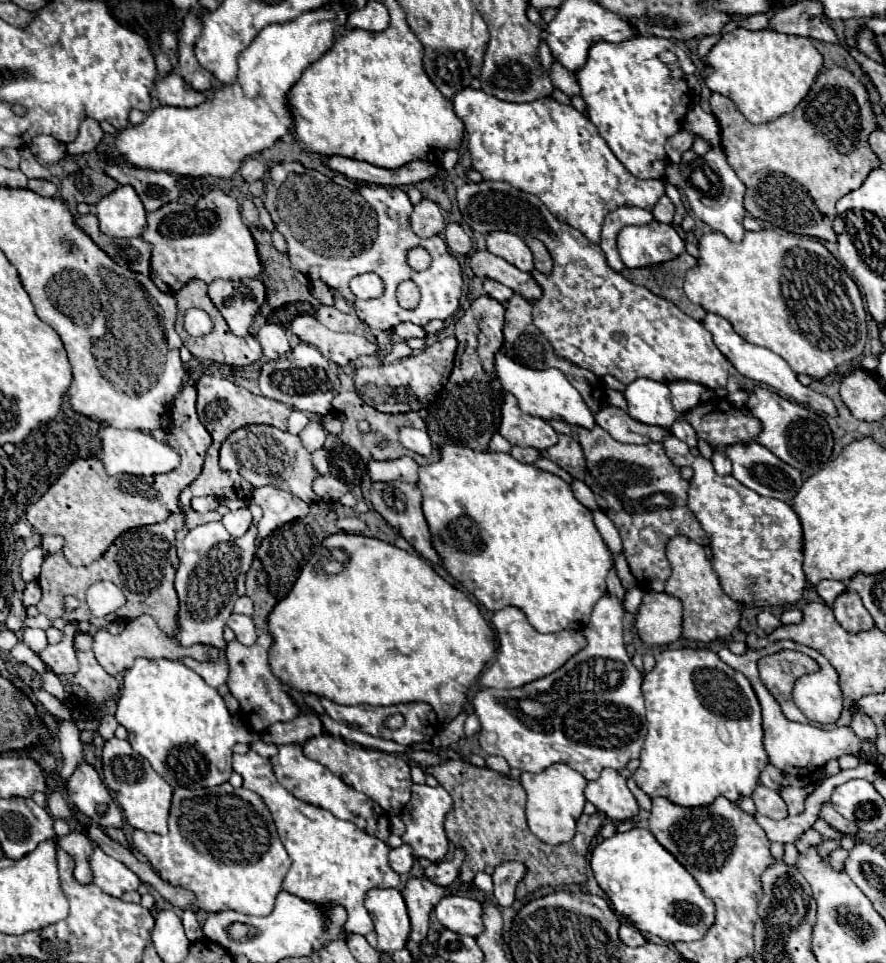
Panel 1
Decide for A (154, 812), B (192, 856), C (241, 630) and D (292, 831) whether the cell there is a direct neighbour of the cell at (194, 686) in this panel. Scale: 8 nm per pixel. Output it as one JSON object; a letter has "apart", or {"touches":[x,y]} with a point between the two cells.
{"A":{"touches":[150,765]},"B":{"touches":[200,788]},"C":"apart","D":{"touches":[231,762]}}

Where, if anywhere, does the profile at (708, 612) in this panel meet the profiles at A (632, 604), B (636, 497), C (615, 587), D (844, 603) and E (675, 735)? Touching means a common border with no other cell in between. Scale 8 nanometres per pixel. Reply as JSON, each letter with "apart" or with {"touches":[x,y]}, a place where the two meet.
{"A":"apart","B":{"touches":[666,557]},"C":"apart","D":"apart","E":{"touches":[696,644]}}

